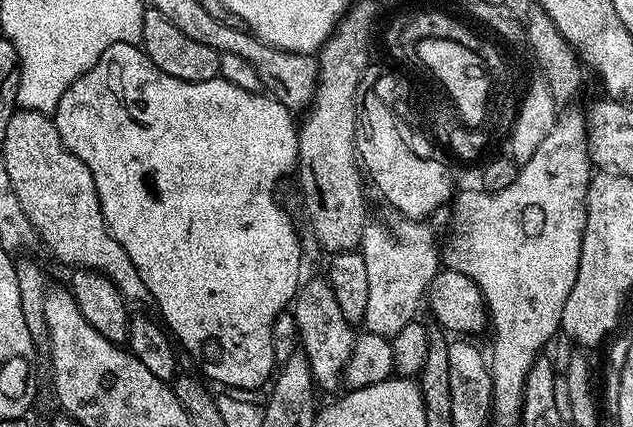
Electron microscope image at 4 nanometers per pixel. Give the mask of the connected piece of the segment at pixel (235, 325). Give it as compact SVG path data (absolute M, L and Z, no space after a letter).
M139 44L109 46L109 50L101 54L99 61L87 73L77 78L73 86L69 86L69 90L65 90L53 114L55 125L65 146L73 154L77 154L77 158L81 158L85 166L89 166L89 174L93 174L93 182L99 195L99 205L103 211L103 221L107 224L107 231L125 250L141 282L145 282L148 297L152 301L155 299L155 304L163 315L162 323L166 331L178 341L181 348L183 343L184 350L199 363L198 371L208 381L216 380L217 383L224 384L227 387L224 389L227 390L259 388L267 379L267 383L272 379L277 368L273 338L275 320L282 312L288 311L296 292L301 287L299 271L303 268L303 248L299 245L299 236L295 233L295 224L291 221L290 214L279 205L274 192L275 183L286 172L294 173L299 163L299 133L296 121L291 121L291 116L289 109L270 95L262 91L241 90L241 86L233 86L222 78L205 82L189 82L181 78L173 78L162 72L147 57Z

